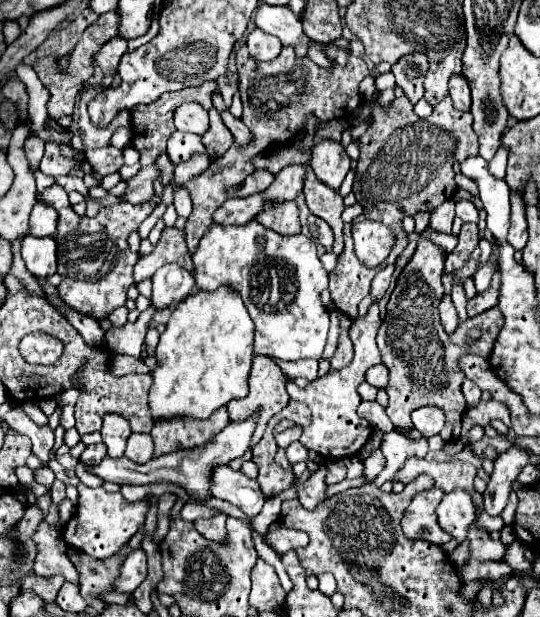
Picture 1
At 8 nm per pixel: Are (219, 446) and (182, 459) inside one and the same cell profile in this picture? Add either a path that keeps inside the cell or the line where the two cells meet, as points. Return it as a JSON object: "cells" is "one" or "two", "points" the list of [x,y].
{"cells":"one","points":[[200,462]]}

